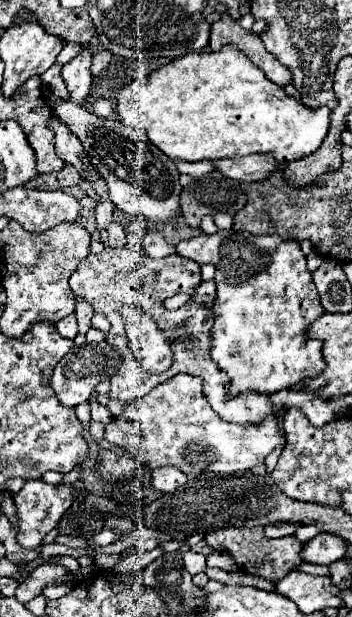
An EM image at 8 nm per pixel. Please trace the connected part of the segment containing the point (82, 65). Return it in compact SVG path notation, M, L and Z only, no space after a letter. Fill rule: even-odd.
M84 50L80 56L70 60L62 66L62 78L66 82L70 102L82 106L86 102L88 90L90 90L90 66L92 66L92 52Z

